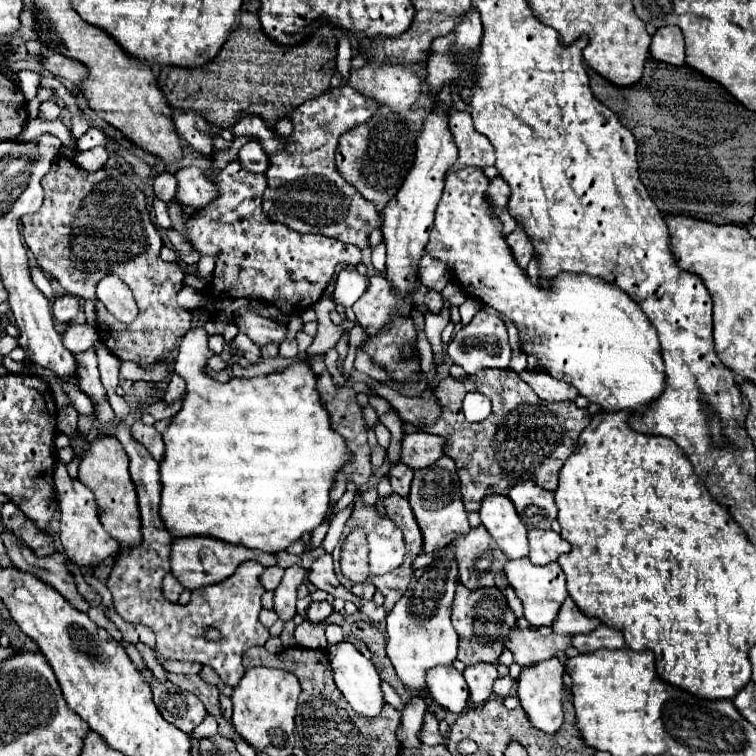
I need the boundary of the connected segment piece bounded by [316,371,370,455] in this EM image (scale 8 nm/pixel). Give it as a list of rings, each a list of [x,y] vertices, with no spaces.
[[[328,371],[318,375],[316,389],[320,393],[320,401],[326,407],[334,431],[340,433],[346,441],[346,447],[358,455],[370,455],[368,435],[364,425],[362,409],[356,401],[356,393],[352,387],[334,387]]]

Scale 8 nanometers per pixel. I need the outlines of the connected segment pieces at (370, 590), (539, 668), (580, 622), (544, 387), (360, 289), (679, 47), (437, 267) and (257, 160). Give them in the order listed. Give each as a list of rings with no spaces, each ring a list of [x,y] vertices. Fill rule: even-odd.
[[[338,544],[338,546],[331,553],[334,563],[334,572],[336,573],[339,582],[354,595],[358,595],[358,597],[364,597],[364,599],[372,599],[372,595],[376,593],[376,587],[373,584],[357,583],[354,585],[354,582],[343,577],[340,570],[340,551],[341,551],[340,544]]]
[[[556,657],[524,667],[518,677],[516,695],[518,695],[520,707],[528,715],[530,723],[540,731],[554,733],[562,725],[562,719],[564,719],[562,717],[562,687],[564,687],[562,677],[564,677],[564,665]]]
[[[566,597],[564,603],[562,603],[562,607],[560,607],[560,611],[558,611],[558,617],[556,617],[552,629],[556,633],[562,633],[562,635],[578,635],[578,633],[590,633],[598,625],[600,625],[598,619],[586,617],[576,607],[576,603],[570,597]]]
[[[522,371],[520,373],[522,381],[526,381],[534,393],[542,399],[542,401],[574,401],[578,397],[576,387],[572,387],[570,383],[562,383],[554,377],[550,377],[548,373],[542,371]]]
[[[340,271],[336,277],[334,297],[340,305],[352,307],[362,297],[366,287],[368,287],[368,277],[360,275],[356,271]]]
[[[658,27],[652,37],[650,57],[674,67],[684,65],[684,39],[678,27]]]
[[[422,255],[418,261],[416,277],[424,287],[442,295],[442,289],[448,285],[450,271],[446,271],[446,267],[442,267],[442,263],[434,263],[434,259],[430,259],[430,255]]]
[[[248,141],[236,155],[238,163],[246,169],[246,171],[252,171],[252,173],[264,173],[266,171],[266,153],[262,151],[260,143],[256,141]]]

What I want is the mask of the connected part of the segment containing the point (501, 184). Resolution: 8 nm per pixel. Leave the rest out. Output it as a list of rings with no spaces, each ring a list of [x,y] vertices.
[[[494,177],[490,179],[490,185],[484,195],[490,201],[492,213],[502,221],[502,235],[510,235],[510,231],[516,229],[516,221],[508,213],[508,199],[510,199],[508,183],[502,177]]]

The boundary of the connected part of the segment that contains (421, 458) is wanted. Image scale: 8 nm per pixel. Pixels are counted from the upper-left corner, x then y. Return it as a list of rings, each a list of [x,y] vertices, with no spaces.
[[[424,431],[404,435],[400,461],[412,469],[430,467],[436,459],[442,457],[442,439]]]

